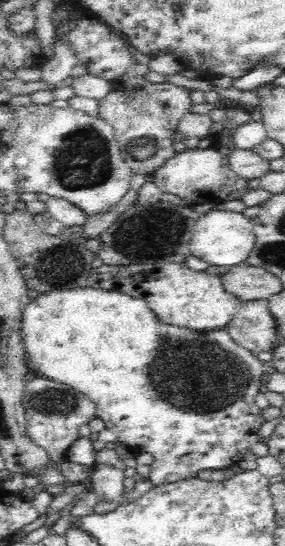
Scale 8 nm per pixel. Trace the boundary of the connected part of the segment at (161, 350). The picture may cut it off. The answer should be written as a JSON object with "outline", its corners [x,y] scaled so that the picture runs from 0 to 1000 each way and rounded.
{"outline":[[[319,526],[256,531],[186,531],[116,548],[81,573],[81,626],[109,663],[109,681],[123,690],[154,690],[189,700],[239,705],[298,722],[333,740],[340,760],[368,775],[375,788],[414,797],[414,806],[470,828],[509,828],[544,839],[530,850],[526,879],[533,886],[621,883],[621,879],[688,875],[705,861],[779,861],[835,852],[860,832],[881,828],[895,793],[930,773],[923,751],[895,740],[895,727],[930,718],[926,663],[888,648],[842,637],[818,626],[793,603],[747,608],[691,608],[649,601],[618,601],[558,586],[502,548],[477,548],[418,535],[333,531]]]}

